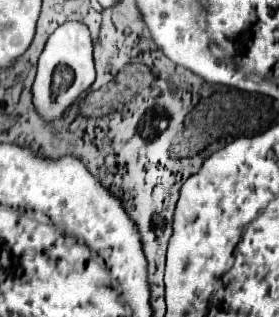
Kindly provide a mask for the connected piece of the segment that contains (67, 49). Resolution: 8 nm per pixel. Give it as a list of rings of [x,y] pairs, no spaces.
[[[69,22],[61,24],[47,40],[43,54],[39,56],[37,78],[33,84],[33,106],[37,116],[45,124],[55,124],[63,120],[67,110],[77,102],[77,98],[91,88],[95,82],[95,68],[93,68],[93,44],[89,30],[83,24]]]

